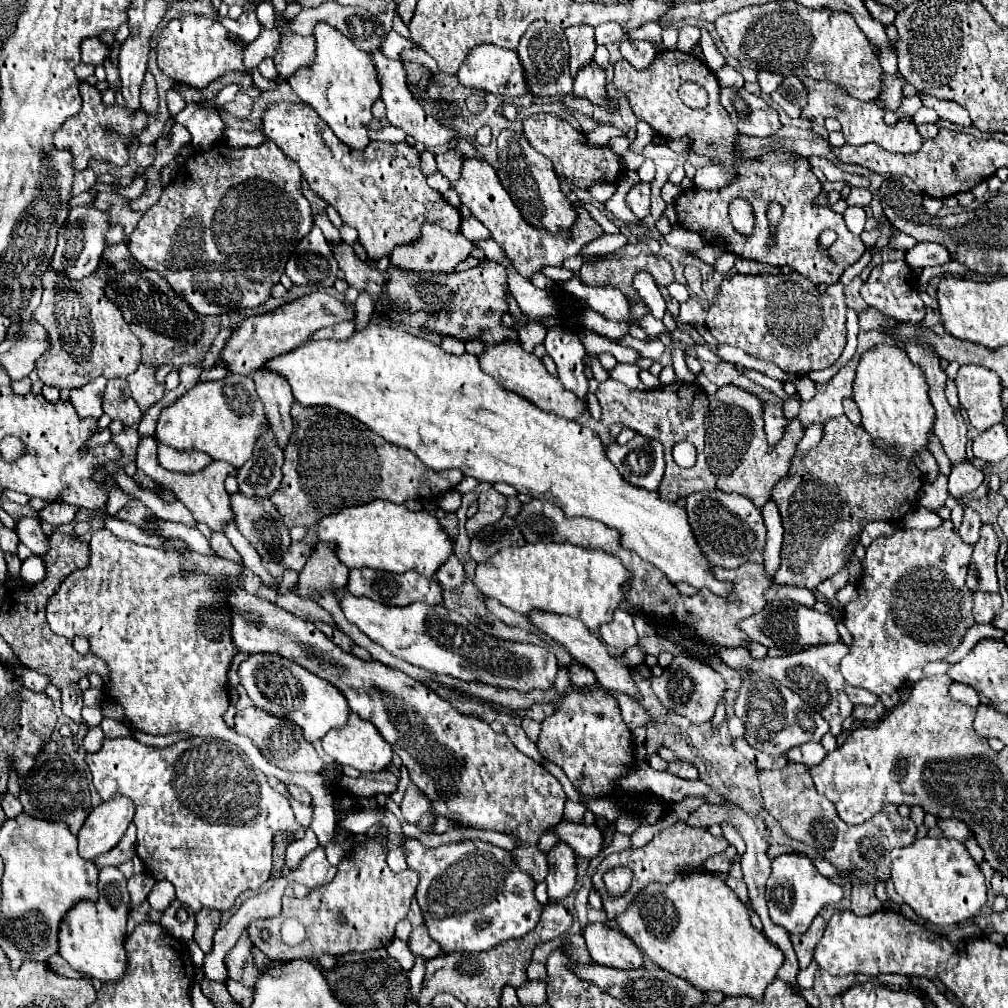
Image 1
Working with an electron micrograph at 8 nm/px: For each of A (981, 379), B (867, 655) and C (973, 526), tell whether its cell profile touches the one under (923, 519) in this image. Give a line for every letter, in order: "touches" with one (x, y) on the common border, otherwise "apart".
A: apart
B: touches (920, 529)
C: apart

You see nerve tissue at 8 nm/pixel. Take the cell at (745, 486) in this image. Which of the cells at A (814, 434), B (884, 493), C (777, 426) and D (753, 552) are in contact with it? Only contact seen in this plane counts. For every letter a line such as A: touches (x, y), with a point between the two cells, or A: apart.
A: touches (799, 441)
B: touches (783, 477)
C: touches (765, 433)
D: touches (740, 493)

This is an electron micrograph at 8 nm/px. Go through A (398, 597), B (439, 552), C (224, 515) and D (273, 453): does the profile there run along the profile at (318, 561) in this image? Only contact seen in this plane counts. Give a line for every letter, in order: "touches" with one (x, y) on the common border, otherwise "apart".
A: touches (347, 579)
B: touches (340, 560)
C: apart
D: apart

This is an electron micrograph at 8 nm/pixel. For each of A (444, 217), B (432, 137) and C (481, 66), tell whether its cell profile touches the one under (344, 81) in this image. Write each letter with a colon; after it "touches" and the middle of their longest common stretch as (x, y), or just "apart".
A: touches (332, 130)
B: touches (378, 75)
C: apart

